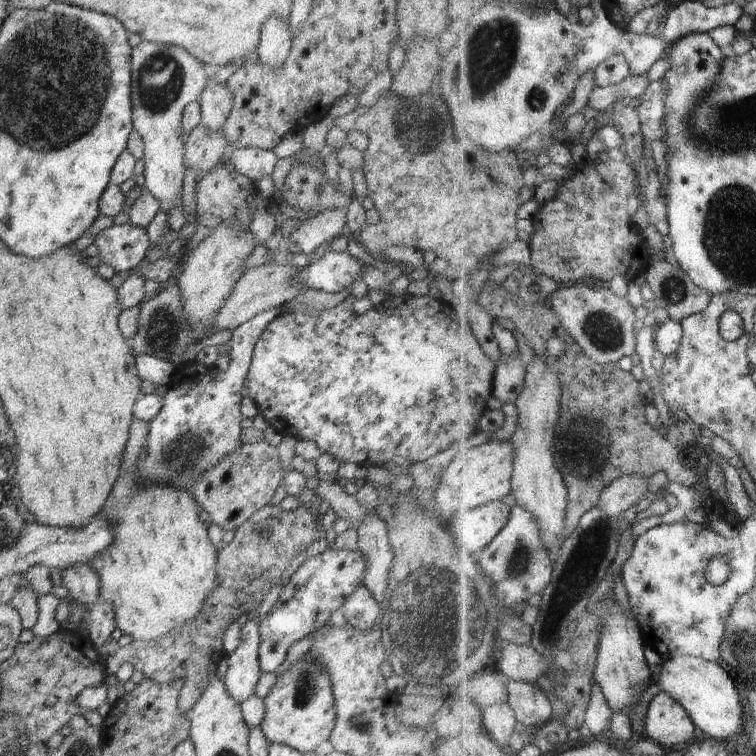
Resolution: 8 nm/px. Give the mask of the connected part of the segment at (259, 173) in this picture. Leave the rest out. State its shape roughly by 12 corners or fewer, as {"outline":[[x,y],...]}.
{"outline":[[235,145],[225,162],[254,183],[272,176],[271,150]]}

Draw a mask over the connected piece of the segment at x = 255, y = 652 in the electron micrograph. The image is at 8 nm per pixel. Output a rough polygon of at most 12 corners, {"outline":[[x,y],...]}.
{"outline":[[258,620],[241,626],[223,678],[241,705],[261,675]]}

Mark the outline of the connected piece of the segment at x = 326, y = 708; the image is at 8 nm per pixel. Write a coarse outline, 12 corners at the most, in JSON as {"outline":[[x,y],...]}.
{"outline":[[312,654],[263,701],[260,730],[302,754],[329,740],[332,682]]}

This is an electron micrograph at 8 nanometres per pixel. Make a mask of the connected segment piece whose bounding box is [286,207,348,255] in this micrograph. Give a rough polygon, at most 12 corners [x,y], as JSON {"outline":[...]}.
{"outline":[[337,207],[301,221],[288,236],[306,255],[341,235],[348,210]]}

